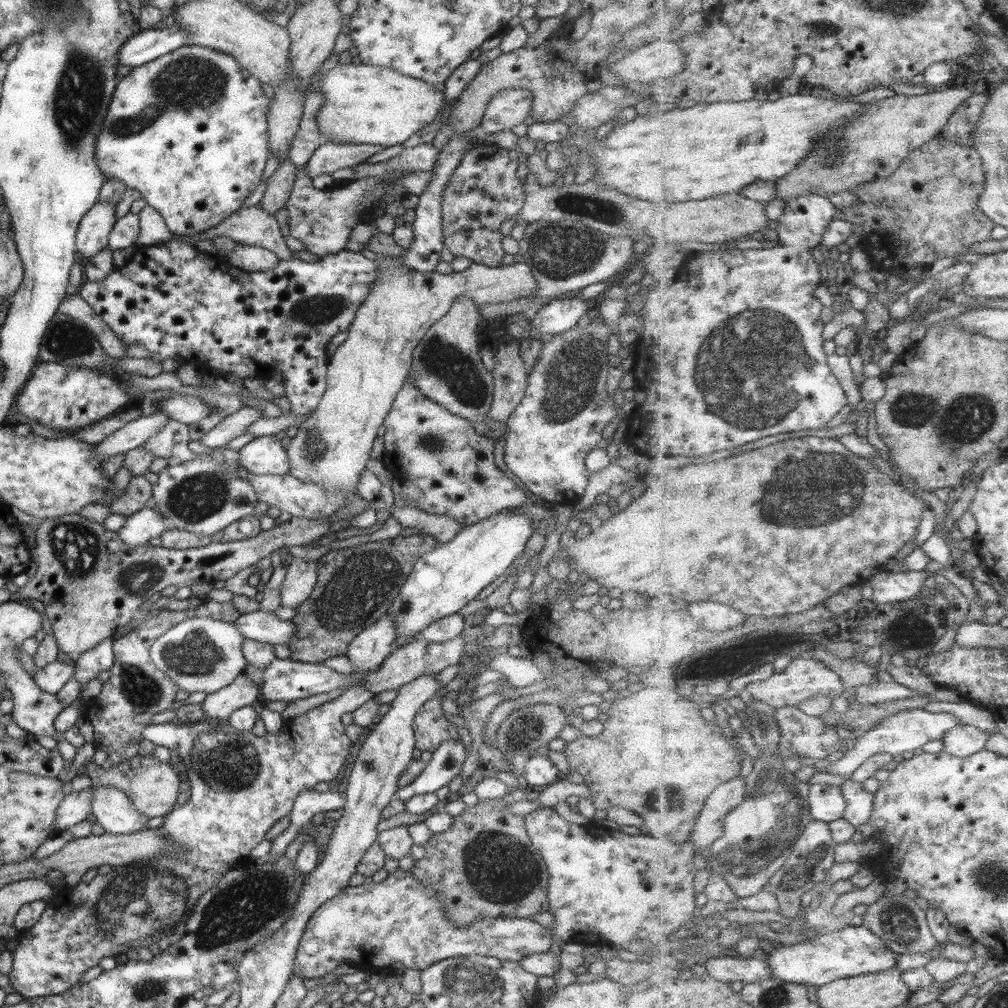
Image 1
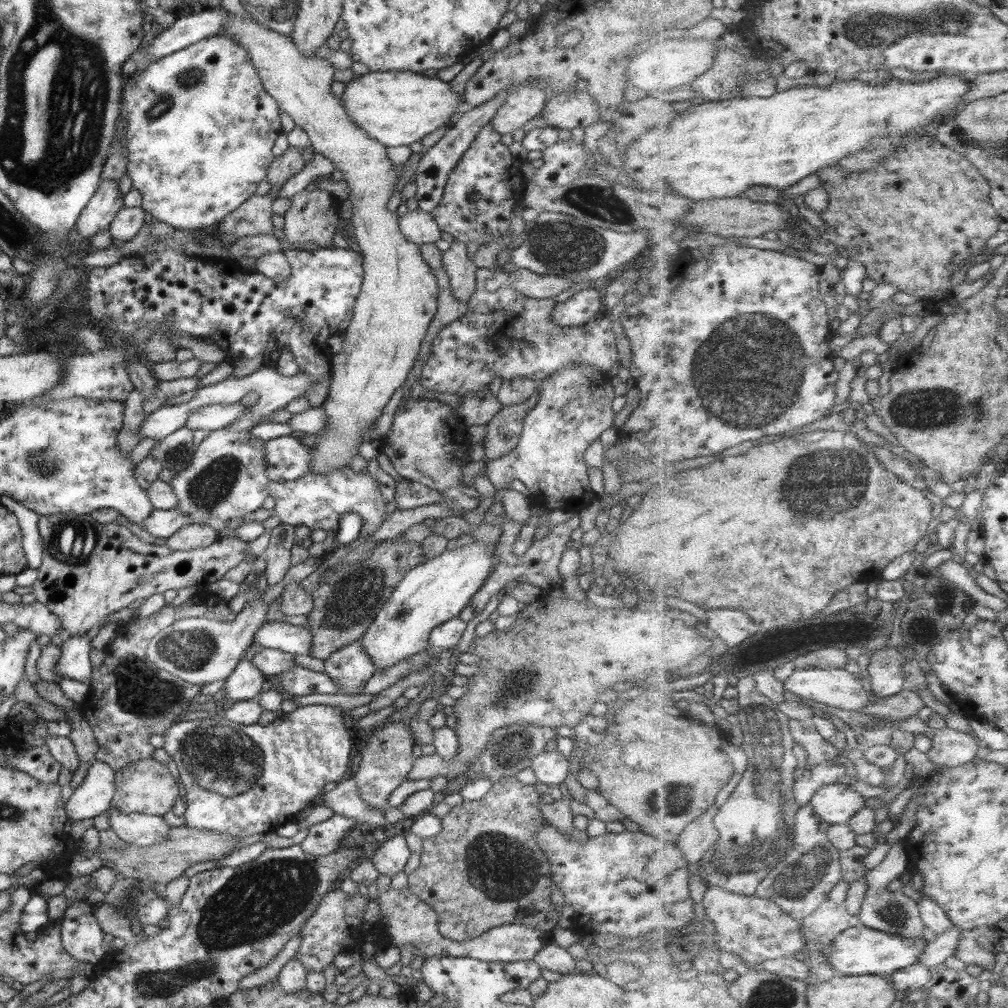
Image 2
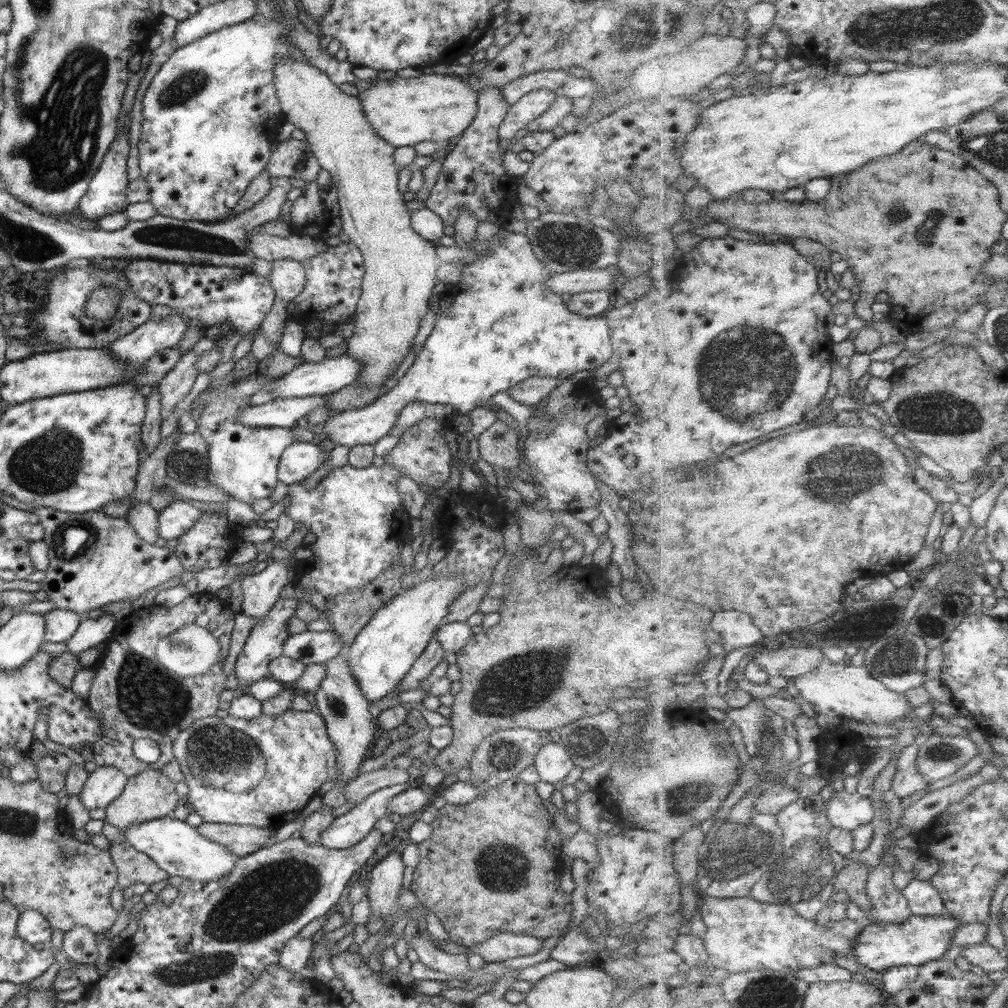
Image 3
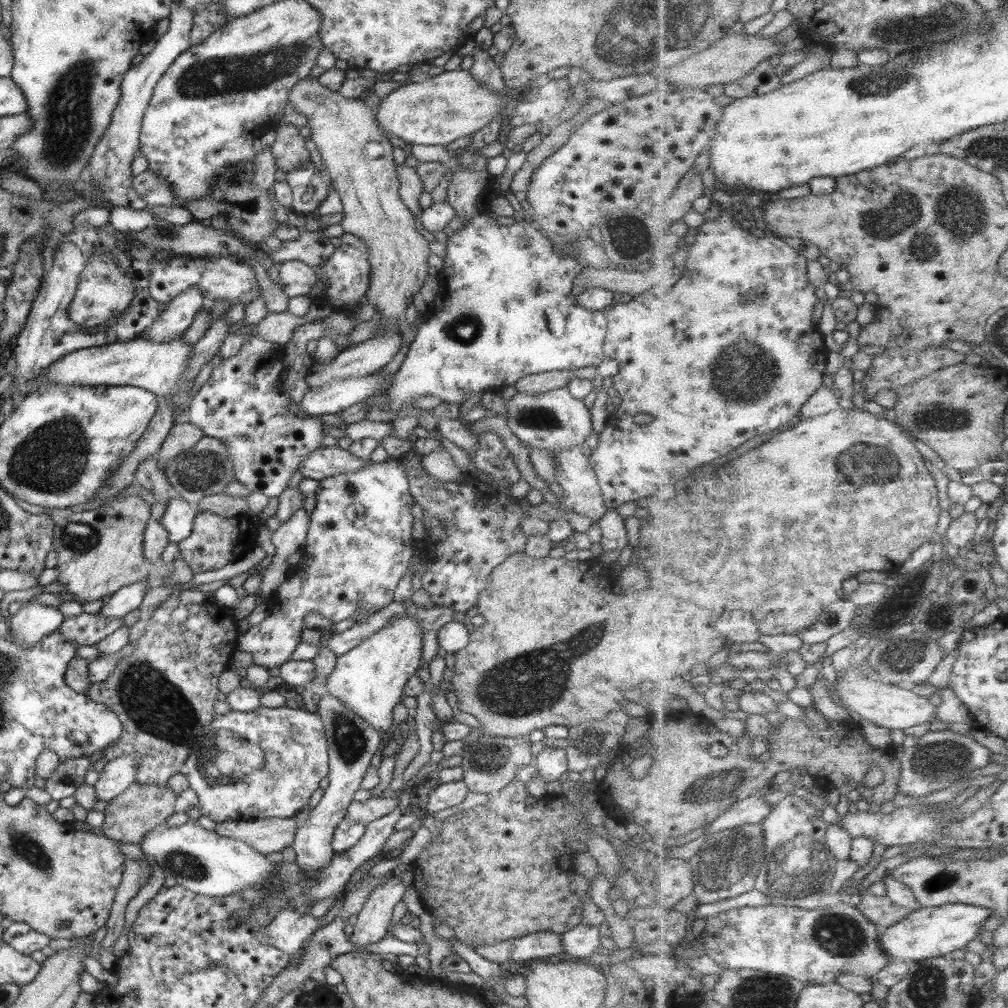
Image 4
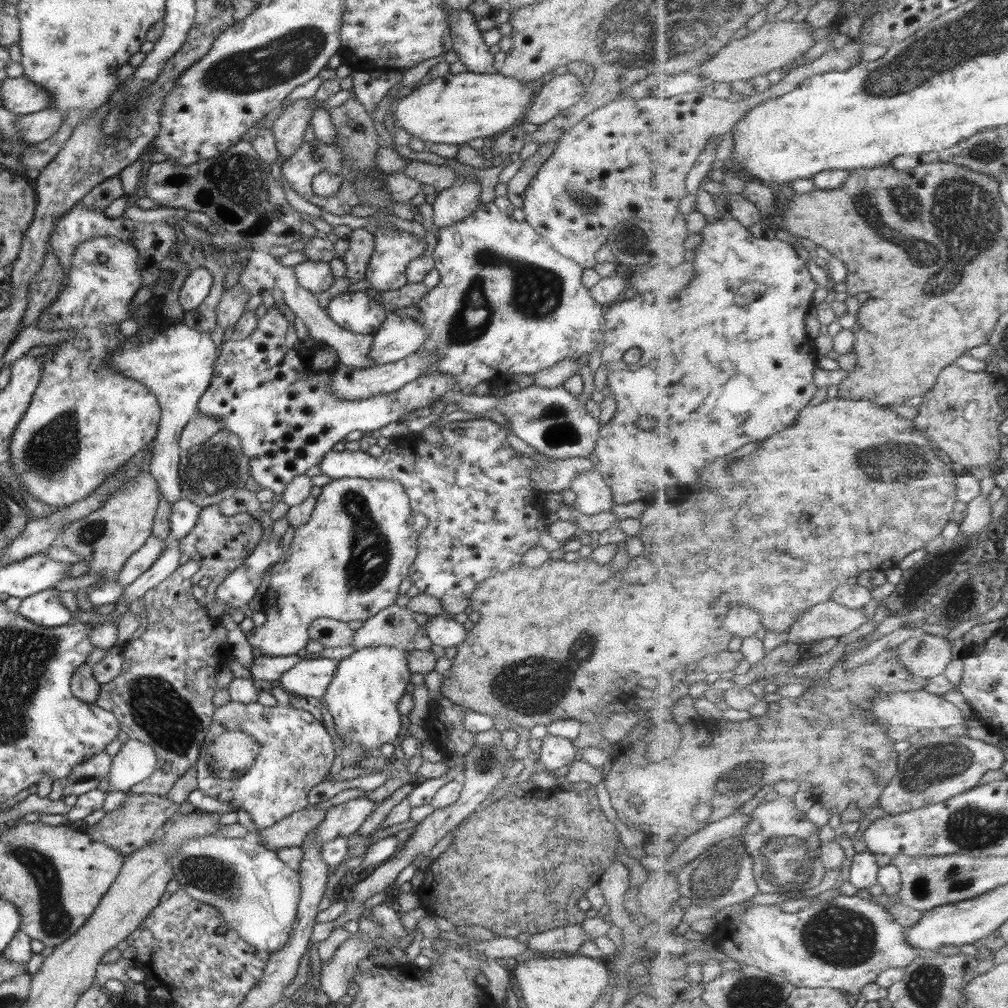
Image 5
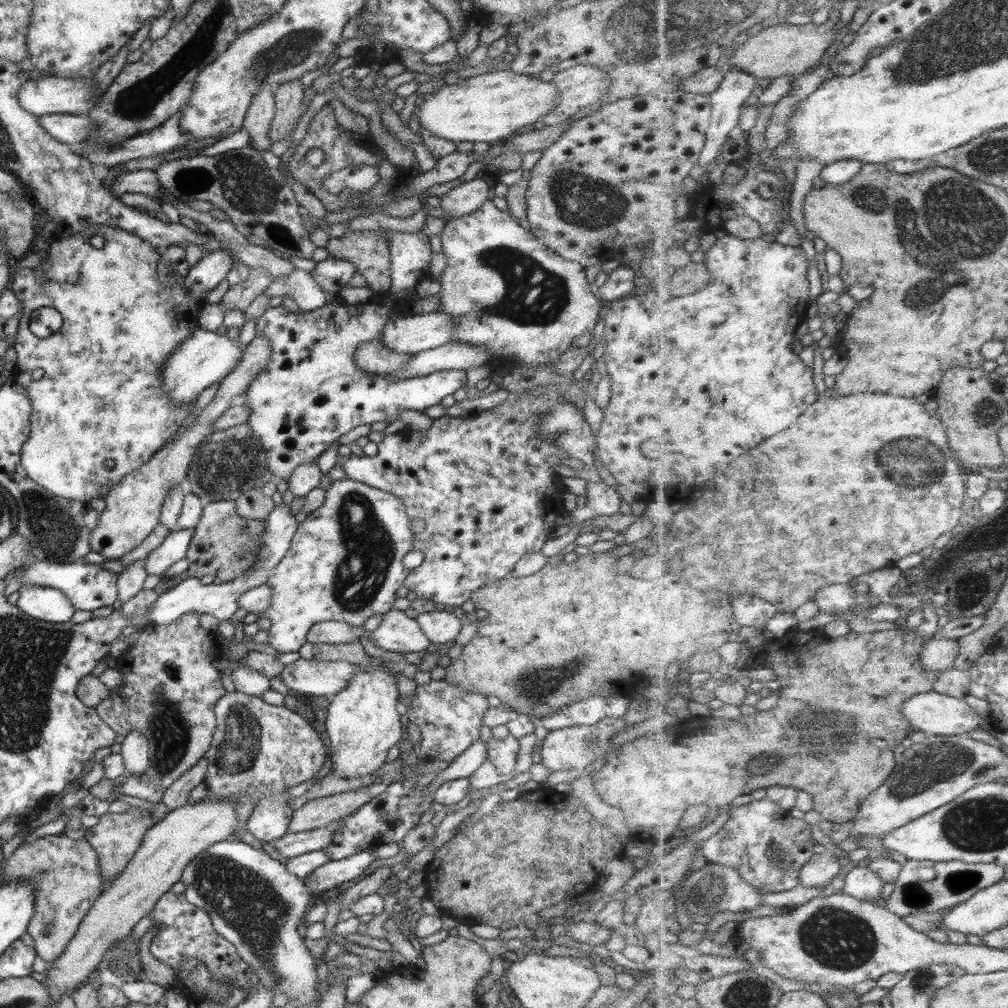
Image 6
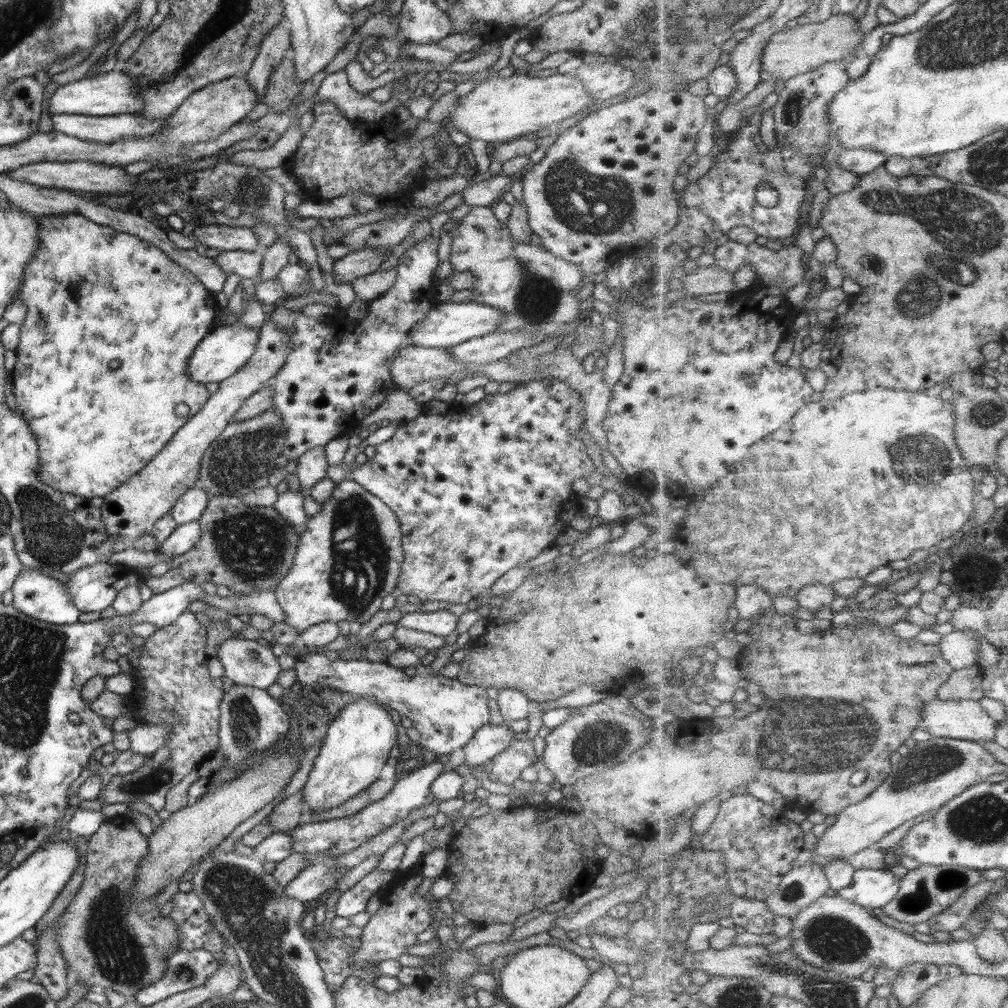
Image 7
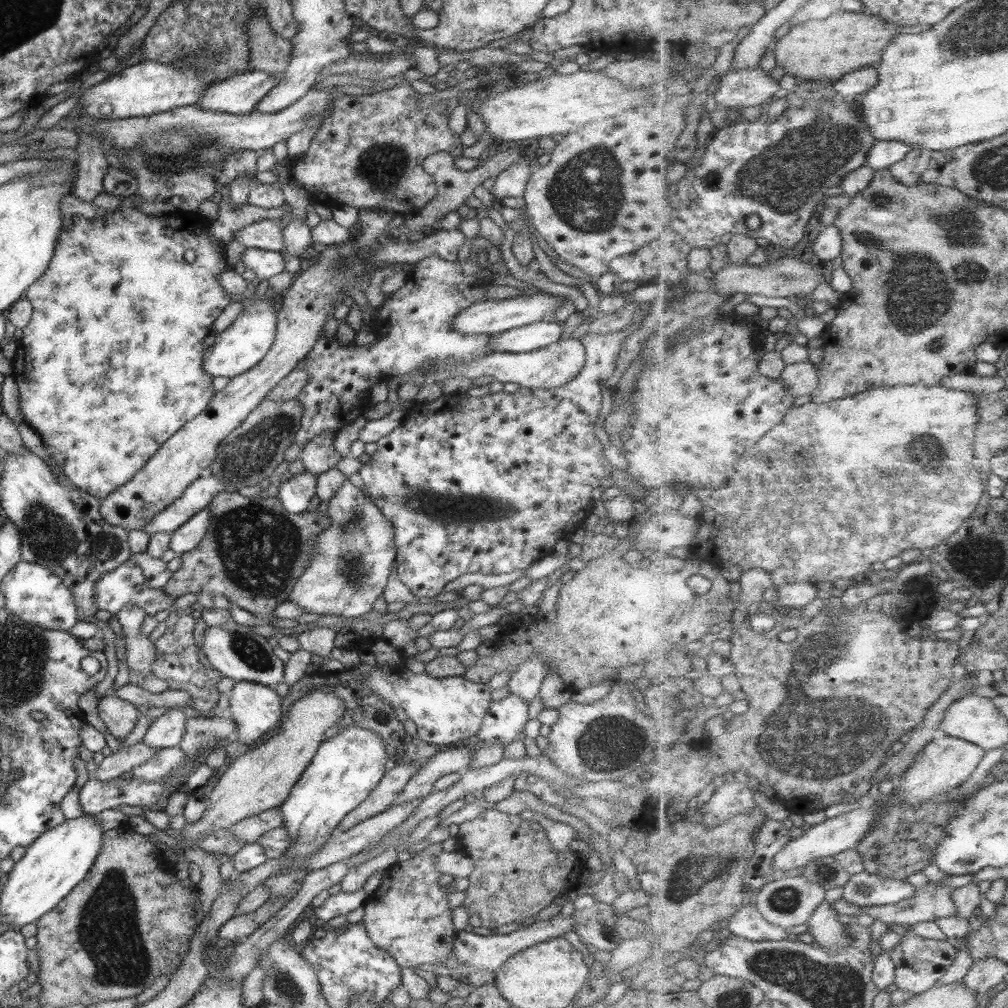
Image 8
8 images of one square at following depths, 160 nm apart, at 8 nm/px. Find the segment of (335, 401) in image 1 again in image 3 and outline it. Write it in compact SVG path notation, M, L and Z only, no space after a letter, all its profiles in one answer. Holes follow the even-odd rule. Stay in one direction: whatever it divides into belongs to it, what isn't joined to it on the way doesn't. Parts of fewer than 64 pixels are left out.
M282 56L273 67L274 85L282 121L293 124L305 133L305 141L318 165L327 170L335 183L340 208L341 231L359 250L364 266L361 294L355 306L353 335L347 342L345 354L361 362L361 371L353 381L354 387L378 388L397 369L407 356L419 328L421 318L429 310L428 300L435 285L436 268L441 263L435 253L434 242L421 238L412 228L410 211L404 207L404 200L397 191L398 168L393 162L394 147L387 144L371 128L361 110L356 96L345 95L322 72L307 63L301 63ZM605 269L572 270L552 273L544 285L553 292L574 295L580 292L607 291L614 277Z

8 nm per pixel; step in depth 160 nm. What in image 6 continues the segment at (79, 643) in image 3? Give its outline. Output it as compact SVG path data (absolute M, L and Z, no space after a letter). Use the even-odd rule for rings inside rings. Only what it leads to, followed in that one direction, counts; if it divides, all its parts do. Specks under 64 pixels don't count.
M179 529L171 531L161 541L161 544L147 554L143 561L143 570L146 574L158 574L164 572L177 560L186 556L186 550L192 537L192 529Z

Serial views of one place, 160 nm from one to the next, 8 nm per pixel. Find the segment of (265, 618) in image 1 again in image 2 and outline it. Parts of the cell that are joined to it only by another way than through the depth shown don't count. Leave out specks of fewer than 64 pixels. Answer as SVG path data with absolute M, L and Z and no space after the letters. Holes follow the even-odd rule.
M265 621L254 634L253 640L262 648L272 648L287 654L308 654L312 647L312 634L307 626L285 622Z

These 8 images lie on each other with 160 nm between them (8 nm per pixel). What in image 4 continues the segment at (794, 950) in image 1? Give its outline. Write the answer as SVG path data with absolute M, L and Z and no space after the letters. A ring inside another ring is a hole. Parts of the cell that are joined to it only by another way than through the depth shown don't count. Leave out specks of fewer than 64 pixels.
M961 903L921 907L916 911L912 910L901 922L881 931L879 944L892 959L908 958L911 961L920 961L949 956L949 953L955 950L966 950L971 941L978 939L980 930L992 915L994 911L986 907Z

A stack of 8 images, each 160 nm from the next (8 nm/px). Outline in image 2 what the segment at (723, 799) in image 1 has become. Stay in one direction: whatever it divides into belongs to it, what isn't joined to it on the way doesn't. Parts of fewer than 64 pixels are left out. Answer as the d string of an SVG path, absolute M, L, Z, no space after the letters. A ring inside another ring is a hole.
M713 805L707 813L704 813L691 822L681 834L676 846L683 851L685 859L691 867L700 864L701 858L719 840L719 830L713 824L713 818L717 816L719 807Z

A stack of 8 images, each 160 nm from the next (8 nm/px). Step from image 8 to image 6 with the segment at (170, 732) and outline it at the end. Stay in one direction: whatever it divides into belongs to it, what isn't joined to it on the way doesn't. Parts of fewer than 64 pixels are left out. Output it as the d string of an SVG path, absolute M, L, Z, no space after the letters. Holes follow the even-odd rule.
M137 731L128 732L120 744L120 755L123 759L124 772L127 776L139 775L148 766L148 742Z

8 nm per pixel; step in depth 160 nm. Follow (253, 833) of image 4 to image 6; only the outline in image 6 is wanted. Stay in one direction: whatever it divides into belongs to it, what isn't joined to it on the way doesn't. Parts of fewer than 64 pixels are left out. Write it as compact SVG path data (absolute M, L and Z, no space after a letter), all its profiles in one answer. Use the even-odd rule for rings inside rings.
M356 786L353 791L322 798L309 799L301 808L295 809L289 819L287 832L303 832L323 828L329 823L346 819L353 815L363 804L371 800L367 787Z

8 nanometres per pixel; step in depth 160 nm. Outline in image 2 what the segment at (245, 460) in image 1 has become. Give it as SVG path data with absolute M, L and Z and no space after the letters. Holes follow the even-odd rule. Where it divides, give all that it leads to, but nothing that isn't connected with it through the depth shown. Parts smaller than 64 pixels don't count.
M296 434L263 442L267 478L273 482L291 481L309 472L309 450Z

